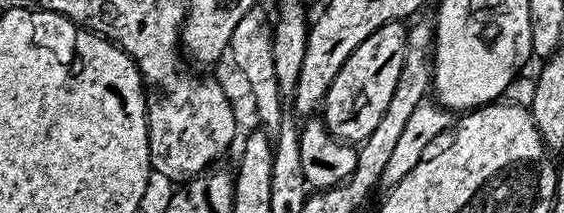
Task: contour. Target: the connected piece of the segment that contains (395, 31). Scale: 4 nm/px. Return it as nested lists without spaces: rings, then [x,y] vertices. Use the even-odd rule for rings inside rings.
[[[402,20],[385,23],[373,31],[373,35],[369,35],[369,39],[365,39],[365,43],[361,43],[361,47],[357,47],[357,51],[353,51],[339,68],[339,74],[333,79],[321,106],[321,120],[338,141],[361,143],[373,135],[377,123],[381,123],[381,115],[385,107],[389,107],[389,99],[393,99],[393,87],[397,87],[397,75],[401,75],[401,67],[405,63],[407,30],[408,26]]]

